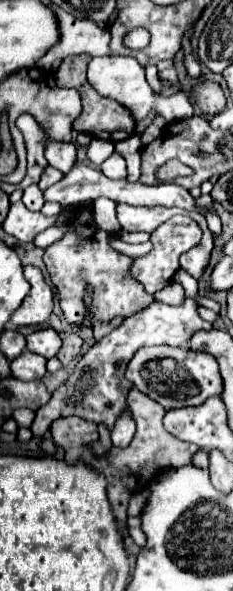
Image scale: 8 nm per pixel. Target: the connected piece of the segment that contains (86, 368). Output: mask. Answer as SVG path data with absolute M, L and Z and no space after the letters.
M186 299L178 307L154 303L146 311L130 317L120 327L110 331L106 337L96 341L80 357L80 361L74 365L68 379L58 389L54 389L50 401L36 411L34 423L30 427L32 433L38 439L42 439L50 431L50 425L56 419L72 417L72 415L82 417L86 421L102 423L112 431L114 423L128 409L128 405L126 405L128 391L134 389L134 385L128 379L124 379L124 371L126 371L126 365L132 359L132 355L140 347L152 347L152 345L174 345L174 347L178 347L178 343L188 343L188 339L192 337L194 331L210 329L212 323L200 319L196 307L198 307L198 303L194 299Z

